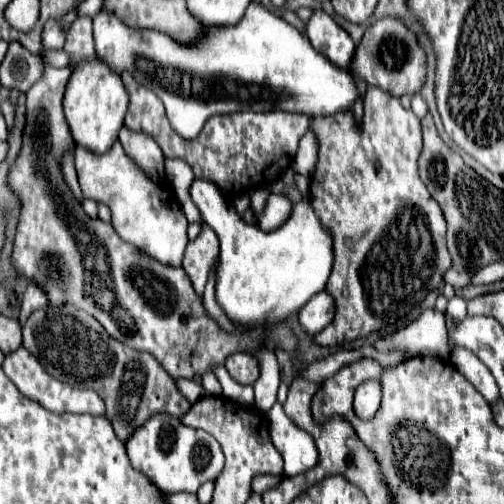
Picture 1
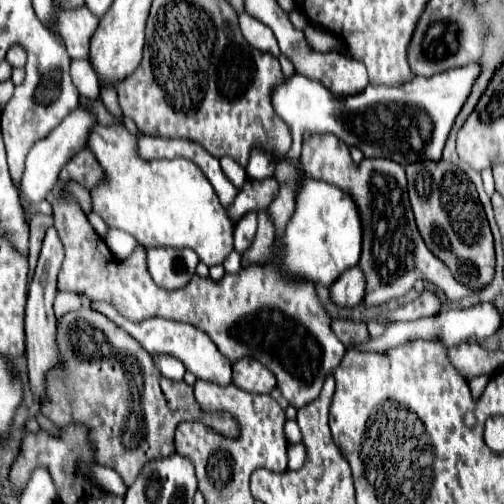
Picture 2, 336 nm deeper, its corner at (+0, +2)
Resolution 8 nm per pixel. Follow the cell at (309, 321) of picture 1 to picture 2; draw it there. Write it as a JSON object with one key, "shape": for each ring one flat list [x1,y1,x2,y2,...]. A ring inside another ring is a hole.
{"shape":[[358,267,348,269,348,273,342,273,336,279,336,283,332,283,332,287,330,287,332,301,342,307,354,307,354,305,362,303,364,289,366,289,364,273]]}

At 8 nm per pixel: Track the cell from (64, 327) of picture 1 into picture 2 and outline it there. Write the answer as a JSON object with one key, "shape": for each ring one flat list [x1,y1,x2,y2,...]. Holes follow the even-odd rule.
{"shape":[[86,307,68,313,60,321,60,329,56,337,58,337,56,341,60,347,64,371,56,371,54,375,48,375,48,401,42,403,40,411,58,427,84,425,90,431,96,463,120,473,120,477,128,487,136,481,136,477,140,475,140,467,144,467,144,463,174,453,174,431,176,425,184,421,202,421,206,427,216,429,216,433,224,437,232,437,232,439,240,437,240,425,232,415,228,413,212,415,208,411,202,411,198,401,194,399,190,385,186,385,184,381,166,379,156,369,146,349,104,315]]}

